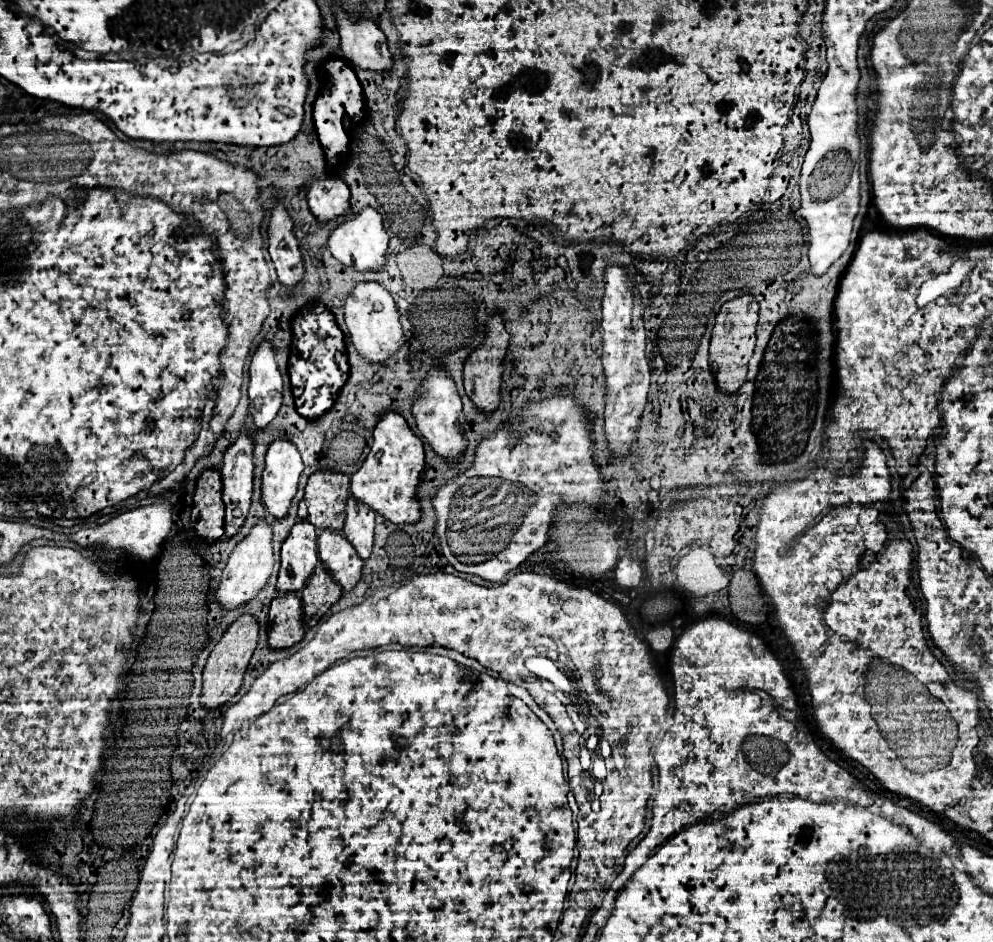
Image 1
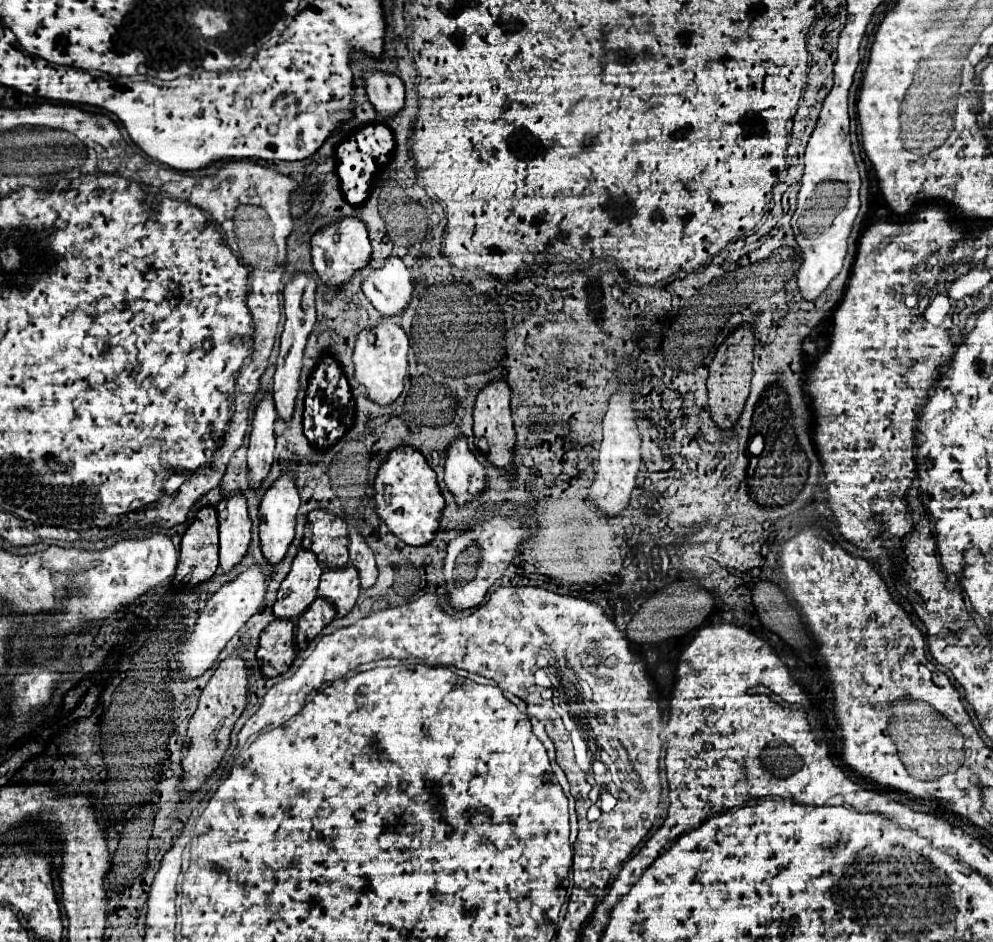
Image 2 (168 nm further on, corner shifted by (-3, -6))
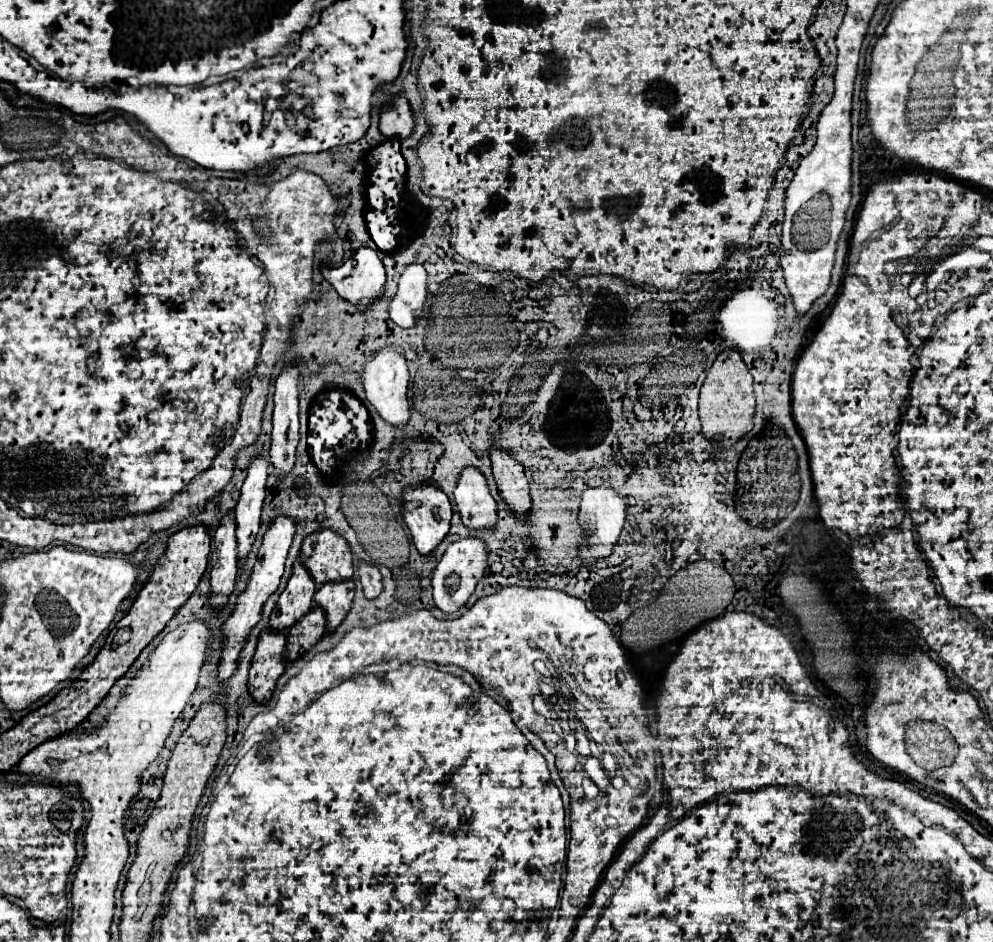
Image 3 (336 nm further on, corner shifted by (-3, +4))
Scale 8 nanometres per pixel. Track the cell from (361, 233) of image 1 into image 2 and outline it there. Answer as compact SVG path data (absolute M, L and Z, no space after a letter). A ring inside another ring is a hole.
M388 256L380 268L366 274L362 290L372 306L384 316L398 316L410 302L412 282L408 268L398 256Z

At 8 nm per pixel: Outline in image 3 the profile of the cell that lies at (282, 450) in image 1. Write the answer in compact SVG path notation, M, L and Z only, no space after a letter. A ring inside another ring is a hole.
M278 516L266 536L264 536L264 542L262 542L262 548L258 552L258 562L254 566L254 572L250 574L250 580L248 580L248 586L246 590L238 596L234 608L232 608L232 614L230 618L224 622L222 626L222 638L224 638L224 644L222 644L222 656L220 656L220 666L218 666L218 678L224 682L228 680L236 668L238 668L238 662L240 662L240 652L242 652L242 646L246 644L246 640L250 638L250 632L252 628L260 622L262 618L262 606L264 602L270 598L270 594L276 592L278 584L280 584L280 578L284 574L284 562L286 562L286 556L288 556L288 548L292 544L292 538L294 538L294 520L290 518L284 518L284 516Z

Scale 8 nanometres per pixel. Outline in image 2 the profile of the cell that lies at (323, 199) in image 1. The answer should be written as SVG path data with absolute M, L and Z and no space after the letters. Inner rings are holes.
M342 216L340 220L322 226L312 236L312 264L320 274L320 280L328 286L342 286L352 278L354 270L360 270L370 260L370 240L366 234L366 224L354 216Z

